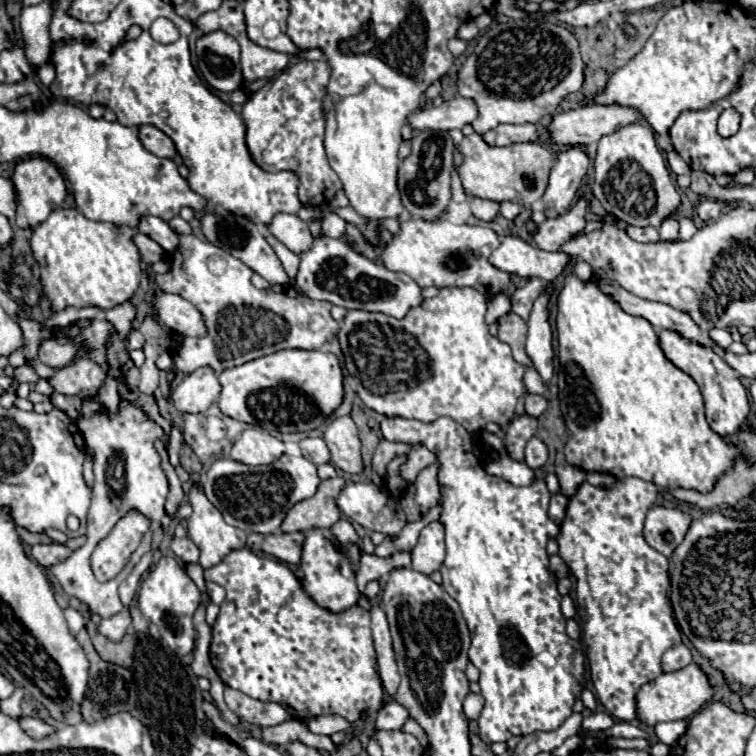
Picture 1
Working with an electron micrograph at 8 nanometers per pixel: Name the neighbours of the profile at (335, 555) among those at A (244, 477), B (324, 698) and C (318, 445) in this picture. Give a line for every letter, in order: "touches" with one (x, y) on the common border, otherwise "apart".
A: apart
B: touches (317, 603)
C: apart

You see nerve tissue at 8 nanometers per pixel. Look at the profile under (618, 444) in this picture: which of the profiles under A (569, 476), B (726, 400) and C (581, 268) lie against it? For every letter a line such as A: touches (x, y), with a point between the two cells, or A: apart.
A: touches (575, 466)
B: touches (693, 381)
C: touches (581, 279)

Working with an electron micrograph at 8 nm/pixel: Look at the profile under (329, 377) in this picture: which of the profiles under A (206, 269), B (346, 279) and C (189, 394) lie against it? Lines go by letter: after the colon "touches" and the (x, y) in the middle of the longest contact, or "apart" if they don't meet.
A: touches (271, 353)
B: apart
C: touches (221, 386)

